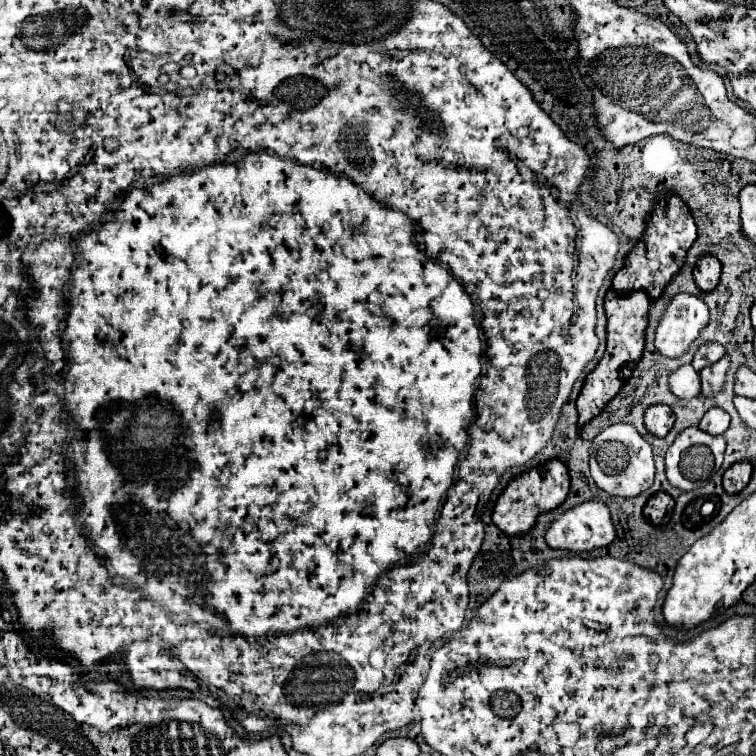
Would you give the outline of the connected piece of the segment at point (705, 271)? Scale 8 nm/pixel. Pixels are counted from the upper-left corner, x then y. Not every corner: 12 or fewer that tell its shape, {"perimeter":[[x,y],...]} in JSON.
{"perimeter":[[712,255],[698,259],[694,281],[700,291],[714,291],[720,261]]}

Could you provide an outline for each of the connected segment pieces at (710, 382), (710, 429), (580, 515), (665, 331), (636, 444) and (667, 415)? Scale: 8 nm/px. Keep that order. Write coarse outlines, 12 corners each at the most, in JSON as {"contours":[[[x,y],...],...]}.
{"contours":[[[728,355],[700,371],[704,397],[714,397],[726,383]],[[712,407],[698,425],[708,435],[724,435],[730,415]],[[600,501],[576,505],[546,531],[552,549],[588,553],[614,541]],[[678,293],[656,329],[656,349],[684,355],[708,325],[708,307]],[[628,423],[598,433],[590,473],[608,495],[654,483],[652,447]],[[652,405],[644,425],[662,439],[674,427],[668,405]]]}

